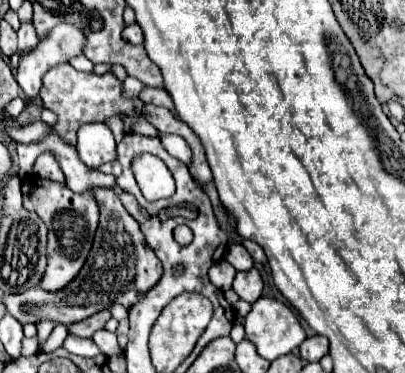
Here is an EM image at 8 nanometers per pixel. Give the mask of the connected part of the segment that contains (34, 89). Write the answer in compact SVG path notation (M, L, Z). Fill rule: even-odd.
M60 22L58 26L54 26L50 30L50 34L46 34L46 38L40 38L40 42L38 42L38 46L34 46L34 50L20 54L20 64L16 68L16 82L24 90L26 98L36 98L40 94L42 78L44 78L46 70L50 70L58 64L66 64L74 56L84 54L84 46L86 46L86 36L82 34L82 30L78 30L78 26L74 26L72 22Z

